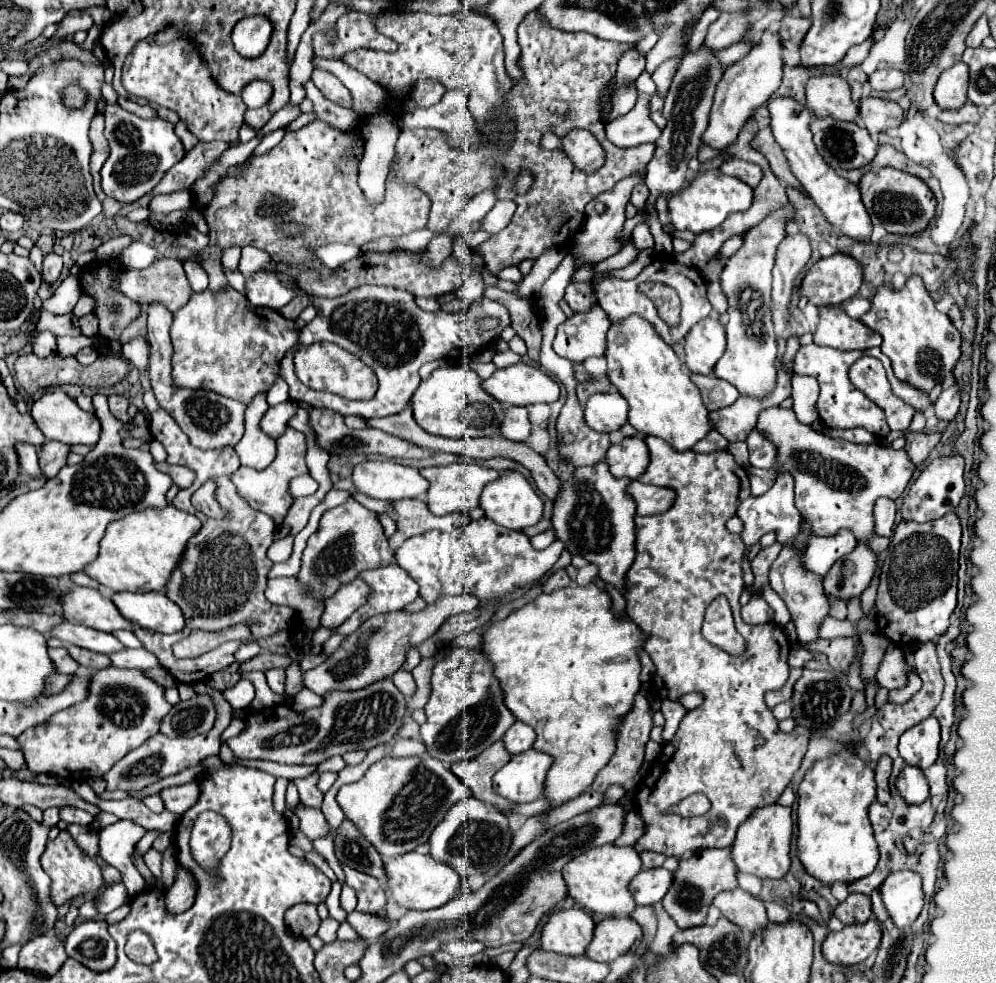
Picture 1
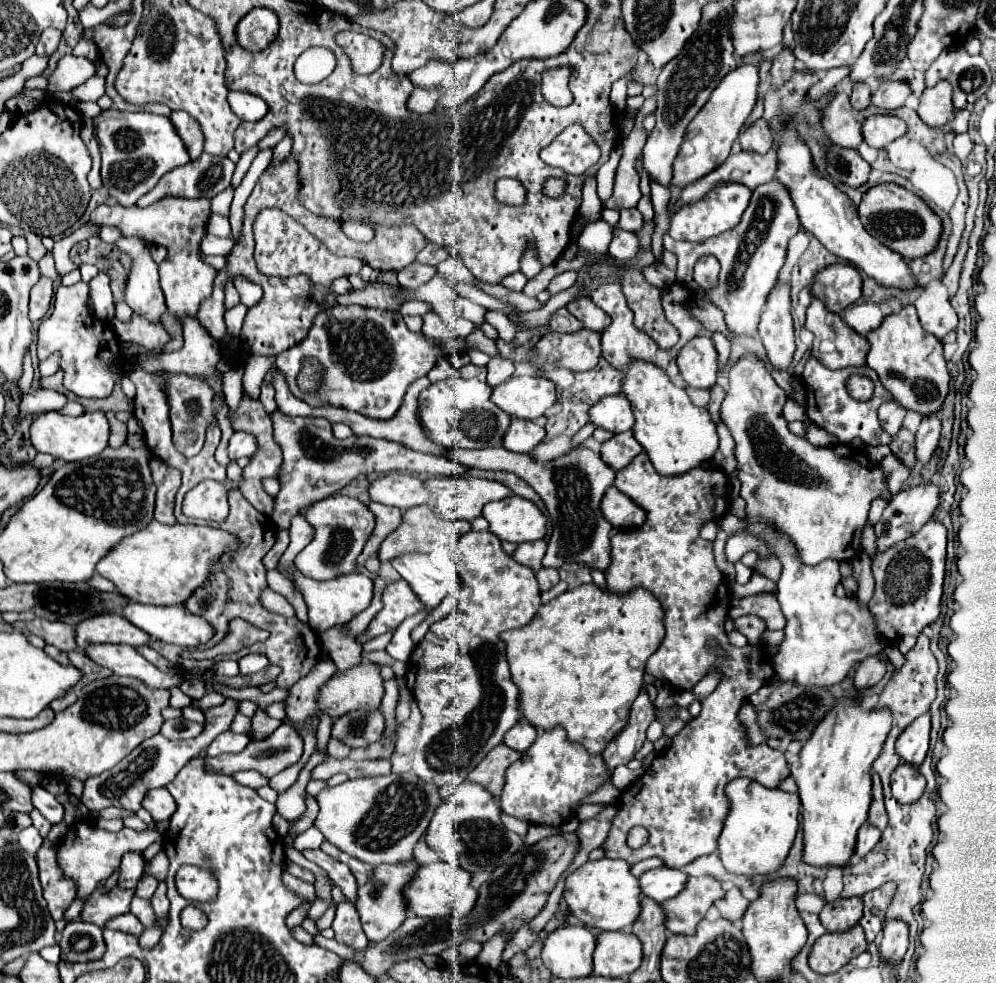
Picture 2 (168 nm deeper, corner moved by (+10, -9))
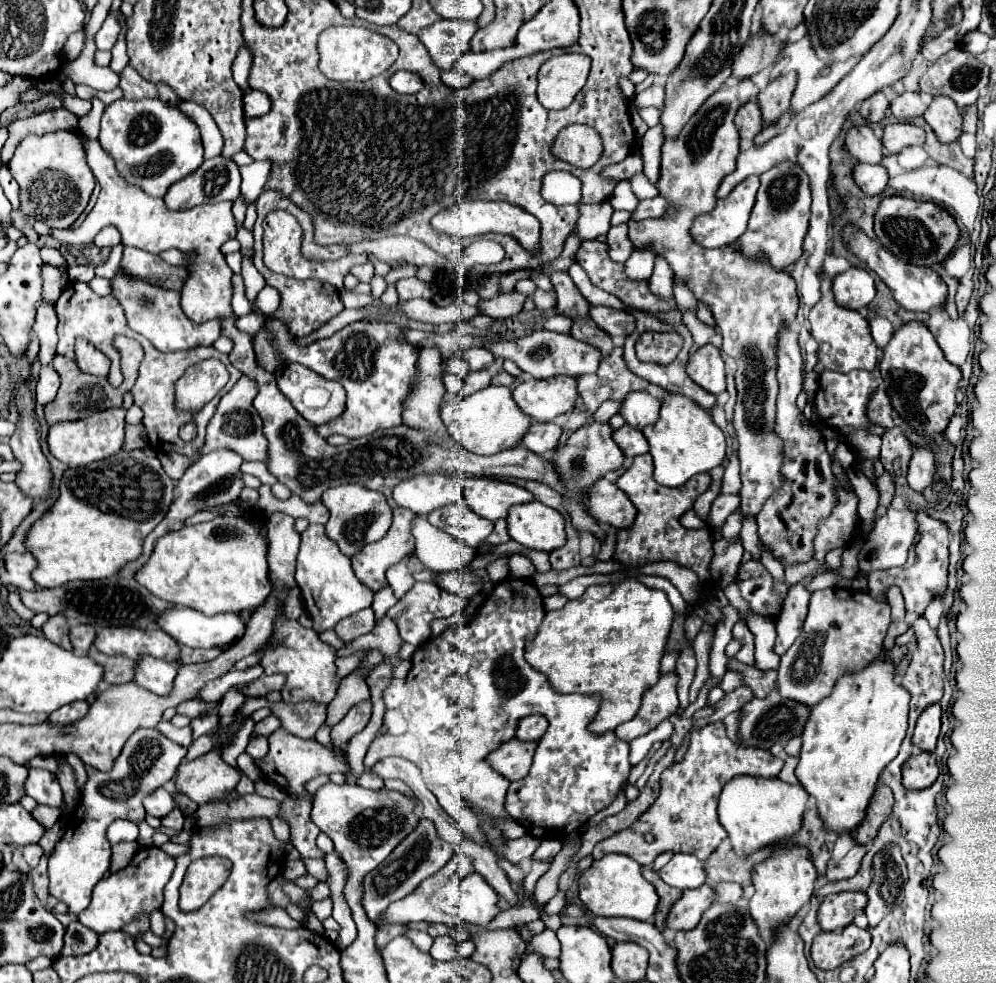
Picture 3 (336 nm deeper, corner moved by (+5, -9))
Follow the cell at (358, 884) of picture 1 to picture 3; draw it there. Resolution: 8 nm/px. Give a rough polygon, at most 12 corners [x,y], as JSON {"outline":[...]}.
{"outline":[[287,796],[279,818],[303,858],[323,858],[315,846],[319,828],[311,822],[309,796]]}

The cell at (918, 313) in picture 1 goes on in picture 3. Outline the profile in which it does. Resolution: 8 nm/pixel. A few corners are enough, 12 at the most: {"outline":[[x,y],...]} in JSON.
{"outline":[[925,324],[883,350],[893,410],[933,440],[957,410],[961,370]]}

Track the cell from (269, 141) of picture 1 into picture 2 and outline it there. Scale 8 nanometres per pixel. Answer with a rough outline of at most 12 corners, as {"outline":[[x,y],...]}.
{"outline":[[232,186],[210,200],[212,212],[228,216]]}

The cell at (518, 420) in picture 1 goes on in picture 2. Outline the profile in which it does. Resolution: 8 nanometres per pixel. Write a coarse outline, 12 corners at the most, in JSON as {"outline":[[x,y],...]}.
{"outline":[[514,418],[502,438],[510,452],[530,452],[542,426]]}

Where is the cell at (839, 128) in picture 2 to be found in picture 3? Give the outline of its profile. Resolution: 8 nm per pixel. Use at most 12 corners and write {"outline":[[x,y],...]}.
{"outline":[[869,126],[847,132],[847,150],[863,164],[881,164],[883,144]]}

